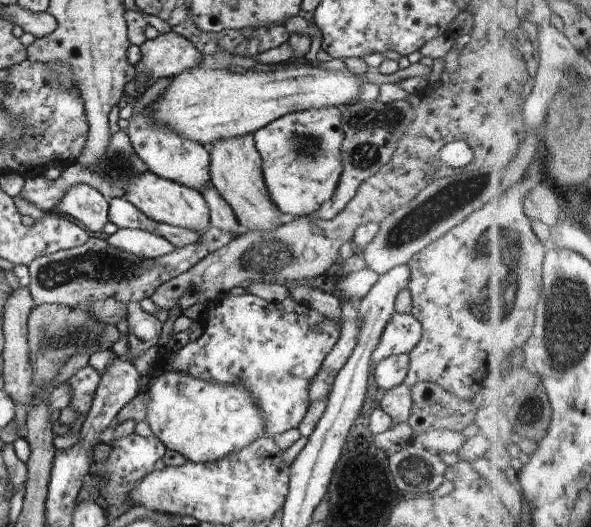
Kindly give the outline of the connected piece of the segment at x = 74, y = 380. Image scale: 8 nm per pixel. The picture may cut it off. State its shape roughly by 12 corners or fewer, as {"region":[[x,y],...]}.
{"region":[[88,364],[68,380],[77,415],[91,408],[100,373]]}

